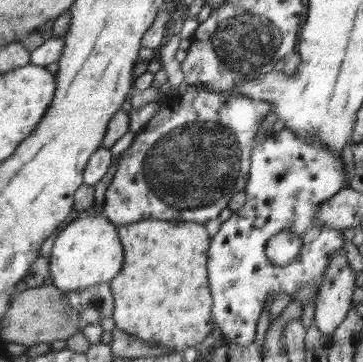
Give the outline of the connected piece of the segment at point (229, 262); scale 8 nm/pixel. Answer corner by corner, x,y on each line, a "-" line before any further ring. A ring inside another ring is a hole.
283,128
274,135
265,138
257,145
250,155
249,181
244,192
247,202
237,212
233,212
223,222
215,234
215,243
209,249
209,286
215,291
215,323
221,329
226,343
237,345
253,344
257,319
267,303
267,297
275,297
279,293
294,295
302,285
322,285
322,279
334,255
343,247
343,231
320,226
316,222
319,206
331,200
338,191
343,189
347,176
341,155
321,142
314,142
297,135
291,128
-
283,230
296,233
302,239
298,256
289,265
279,267
273,265
264,255
264,247
273,237

